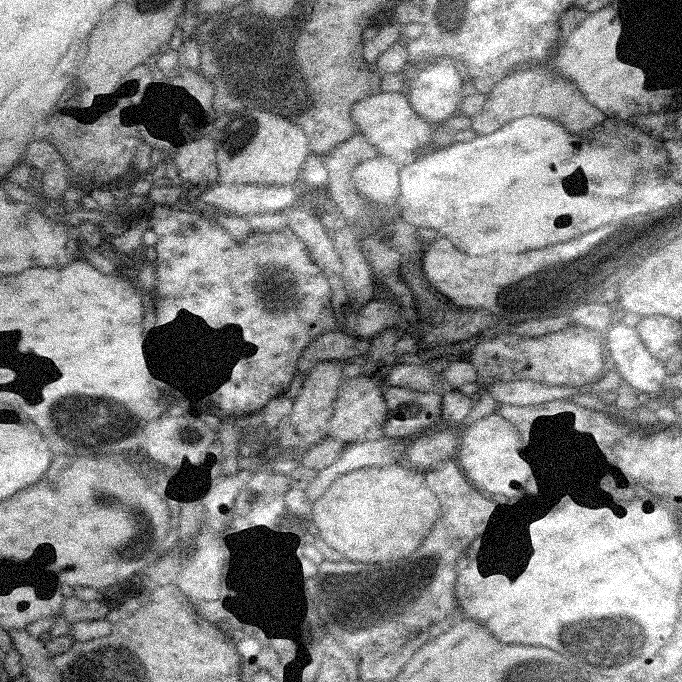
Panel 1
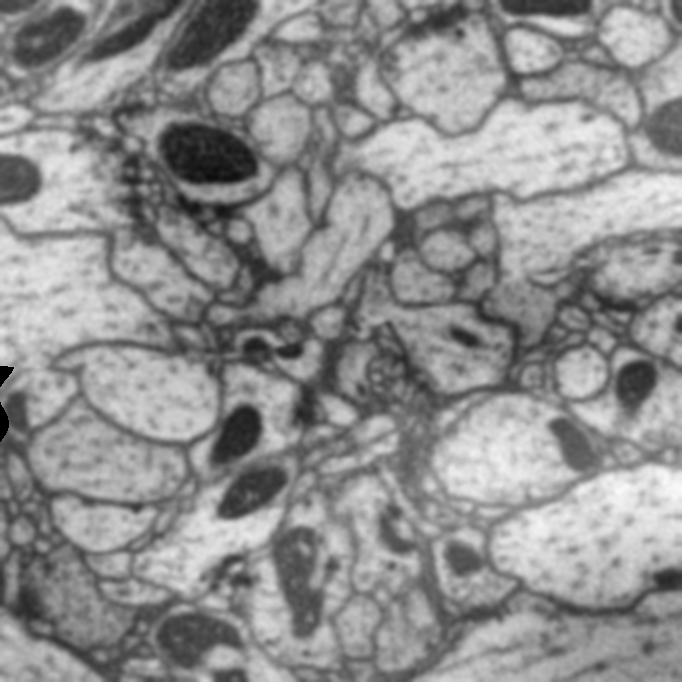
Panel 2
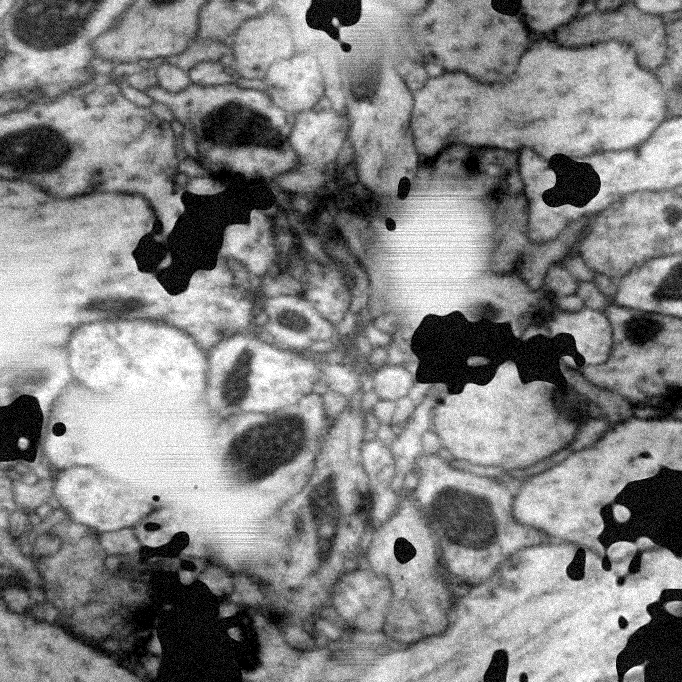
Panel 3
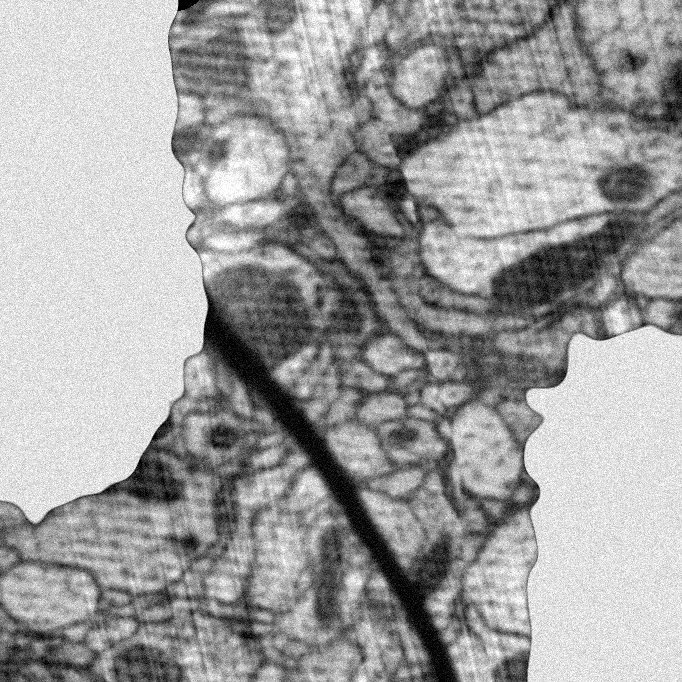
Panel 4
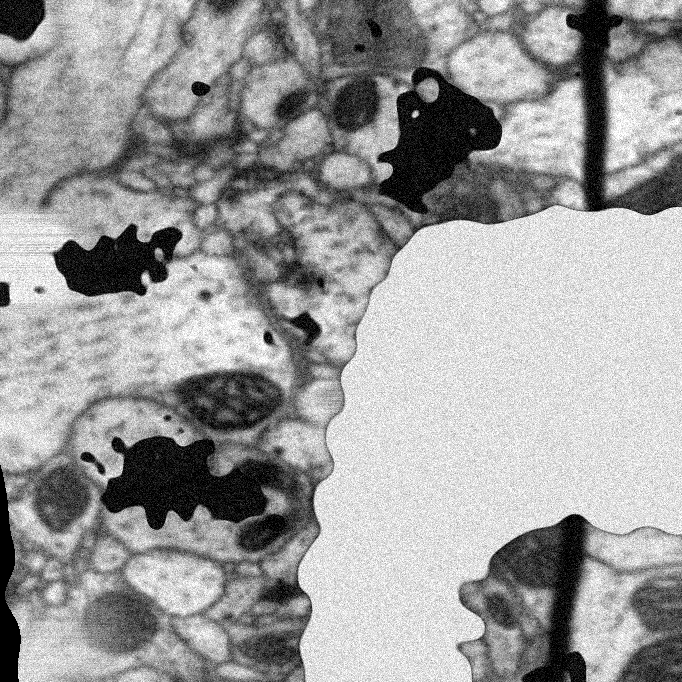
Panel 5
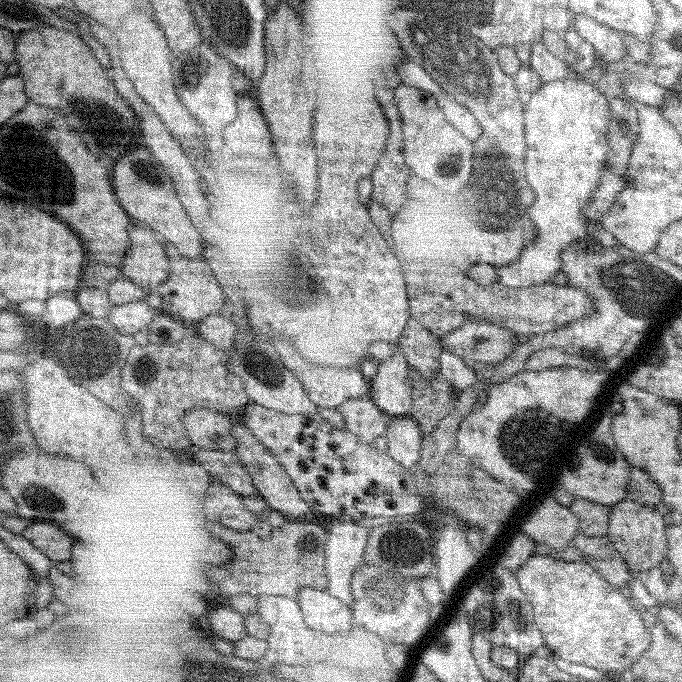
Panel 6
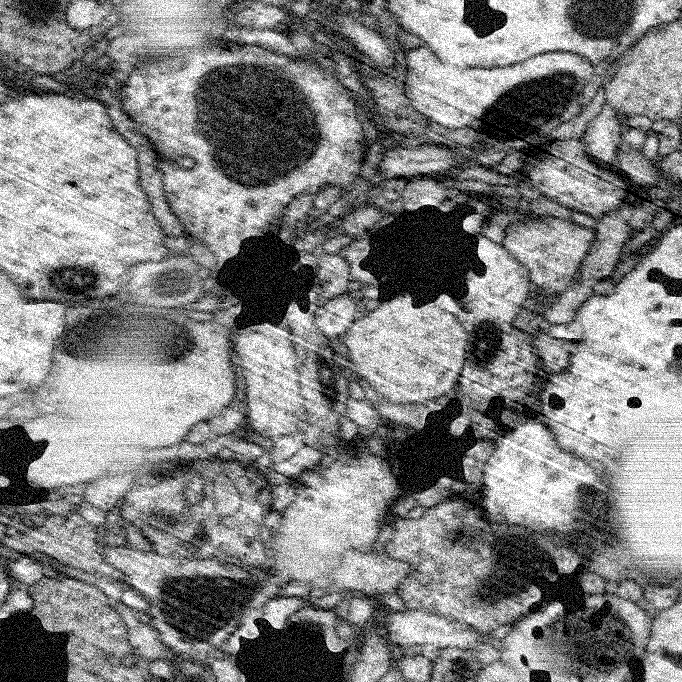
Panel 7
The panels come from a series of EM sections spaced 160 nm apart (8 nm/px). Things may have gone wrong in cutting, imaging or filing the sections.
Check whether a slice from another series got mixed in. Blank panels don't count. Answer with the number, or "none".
6

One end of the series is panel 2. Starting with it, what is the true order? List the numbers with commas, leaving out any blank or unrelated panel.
2, 3, 5, 1, 4, 7

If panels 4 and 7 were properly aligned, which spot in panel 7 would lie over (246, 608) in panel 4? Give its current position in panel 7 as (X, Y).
(255, 451)

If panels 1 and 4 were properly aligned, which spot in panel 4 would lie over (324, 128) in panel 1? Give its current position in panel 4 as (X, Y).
(307, 155)

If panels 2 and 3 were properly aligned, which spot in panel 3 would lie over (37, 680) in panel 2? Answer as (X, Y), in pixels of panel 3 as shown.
(41, 659)

